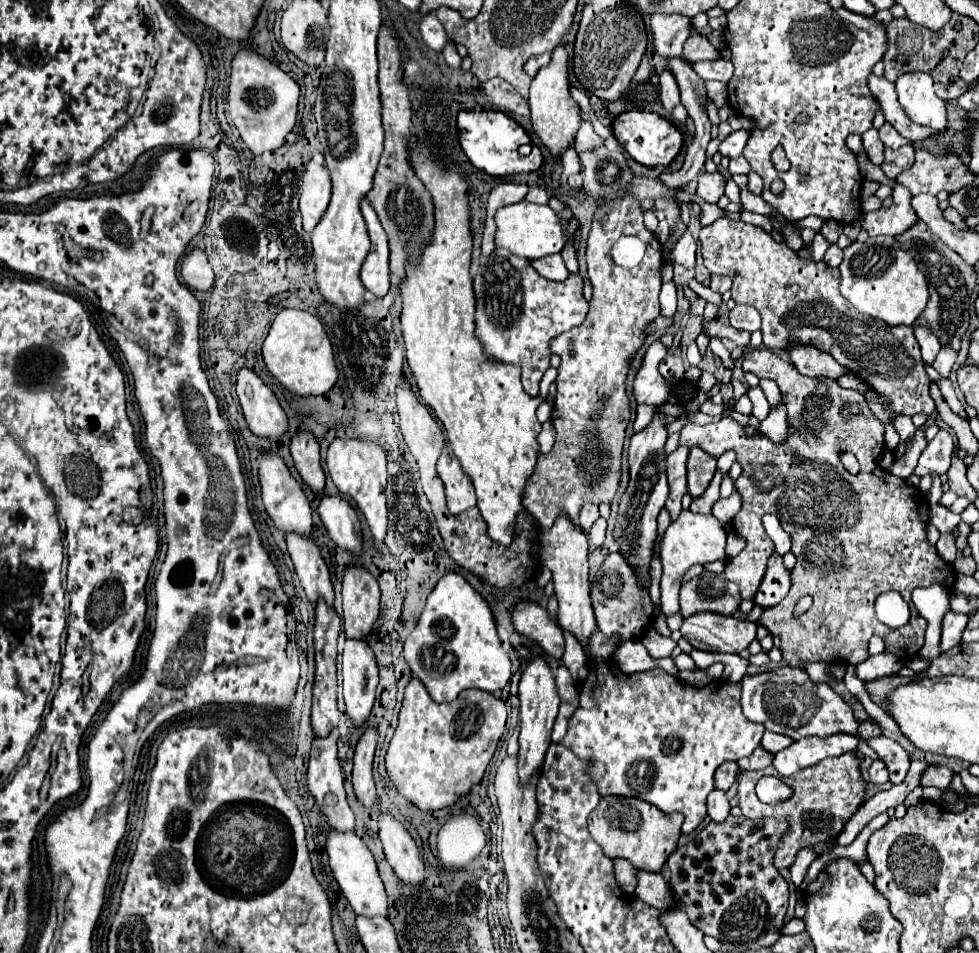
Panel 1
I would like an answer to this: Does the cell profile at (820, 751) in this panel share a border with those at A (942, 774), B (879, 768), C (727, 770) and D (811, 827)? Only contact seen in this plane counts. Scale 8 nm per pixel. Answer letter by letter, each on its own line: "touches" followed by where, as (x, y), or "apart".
A: apart
B: apart
C: apart
D: touches (817, 762)

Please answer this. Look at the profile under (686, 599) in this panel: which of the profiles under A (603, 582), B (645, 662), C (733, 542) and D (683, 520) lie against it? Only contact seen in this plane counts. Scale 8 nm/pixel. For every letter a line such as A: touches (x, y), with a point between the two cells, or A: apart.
A: apart
B: apart
C: apart
D: touches (679, 596)

